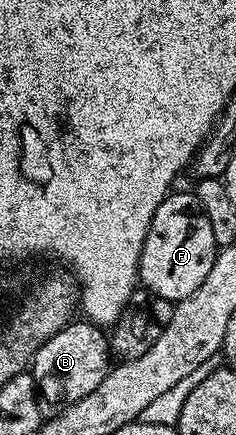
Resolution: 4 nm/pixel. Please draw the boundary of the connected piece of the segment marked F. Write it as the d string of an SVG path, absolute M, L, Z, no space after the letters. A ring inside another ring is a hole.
M169 193L162 204L158 204L158 212L154 212L154 220L150 220L150 228L142 244L138 275L143 289L149 294L157 294L174 304L202 288L202 280L210 276L210 268L215 264L218 253L210 220L206 220L206 212L202 212L202 204L195 193L176 193Z

